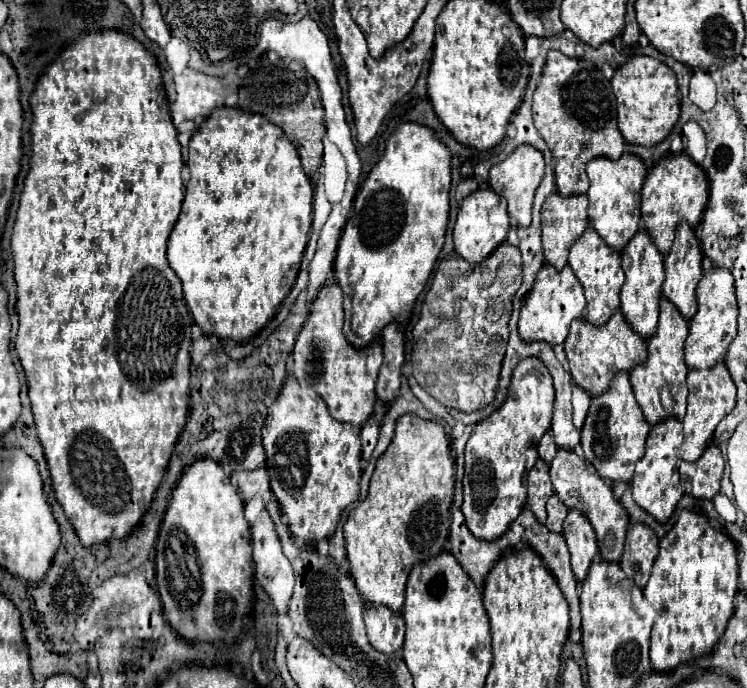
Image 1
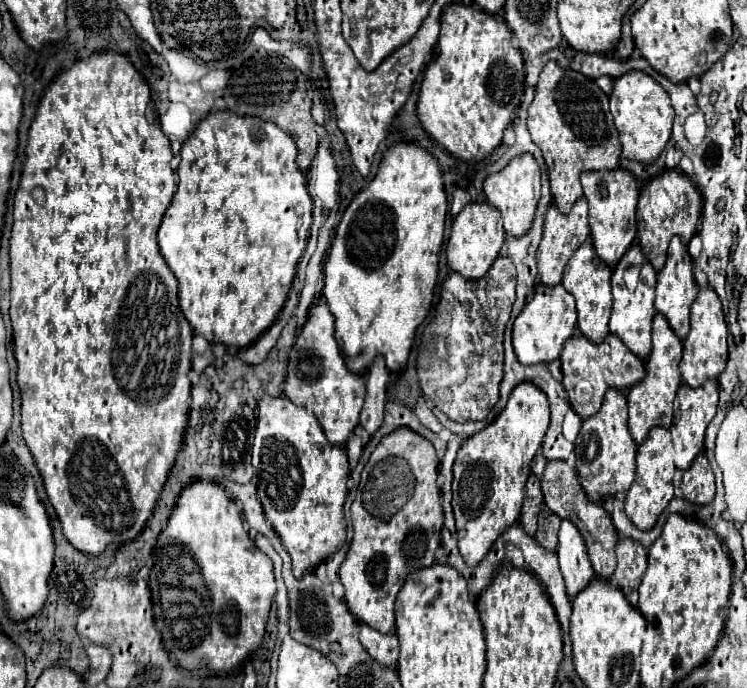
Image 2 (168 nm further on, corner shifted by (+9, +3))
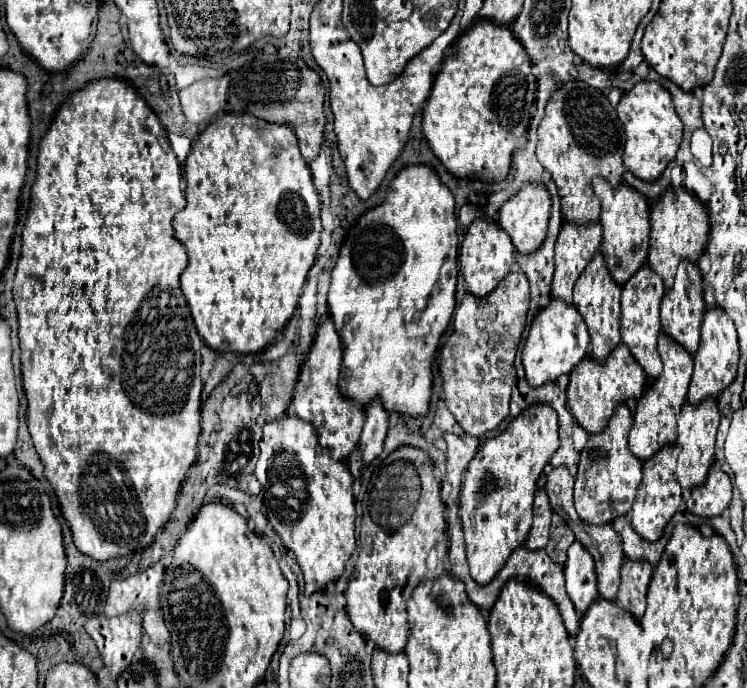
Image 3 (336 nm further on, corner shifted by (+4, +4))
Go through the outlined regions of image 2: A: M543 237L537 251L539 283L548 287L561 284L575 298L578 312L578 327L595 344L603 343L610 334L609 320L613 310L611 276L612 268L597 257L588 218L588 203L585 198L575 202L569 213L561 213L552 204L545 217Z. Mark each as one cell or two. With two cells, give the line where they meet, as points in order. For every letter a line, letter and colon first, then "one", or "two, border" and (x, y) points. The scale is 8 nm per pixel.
A: two, border (589, 238), (574, 251), (567, 261), (563, 269), (561, 283)

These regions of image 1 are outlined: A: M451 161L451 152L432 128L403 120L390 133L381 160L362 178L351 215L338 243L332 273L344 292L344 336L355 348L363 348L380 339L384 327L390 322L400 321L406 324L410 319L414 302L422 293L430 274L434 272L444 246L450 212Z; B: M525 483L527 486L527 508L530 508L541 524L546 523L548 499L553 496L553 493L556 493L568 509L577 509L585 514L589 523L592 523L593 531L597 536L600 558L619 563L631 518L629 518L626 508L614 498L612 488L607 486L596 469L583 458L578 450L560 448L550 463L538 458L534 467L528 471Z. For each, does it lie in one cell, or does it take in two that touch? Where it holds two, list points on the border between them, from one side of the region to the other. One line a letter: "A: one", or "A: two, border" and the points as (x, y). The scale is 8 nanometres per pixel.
A: one
B: two, border (549, 463), (549, 478), (554, 492)

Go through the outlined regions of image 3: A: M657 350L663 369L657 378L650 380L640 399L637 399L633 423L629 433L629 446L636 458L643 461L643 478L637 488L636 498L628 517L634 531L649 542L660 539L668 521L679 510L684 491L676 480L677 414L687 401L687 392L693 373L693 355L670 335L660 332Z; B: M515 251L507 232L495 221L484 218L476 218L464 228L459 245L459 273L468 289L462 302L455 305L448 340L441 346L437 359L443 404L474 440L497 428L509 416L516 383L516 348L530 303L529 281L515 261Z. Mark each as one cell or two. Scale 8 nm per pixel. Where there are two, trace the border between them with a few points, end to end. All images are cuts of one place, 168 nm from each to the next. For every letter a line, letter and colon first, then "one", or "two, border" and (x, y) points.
A: two, border (675, 443), (663, 445), (643, 461)
B: two, border (516, 262), (488, 293), (480, 296), (469, 291), (467, 292)

